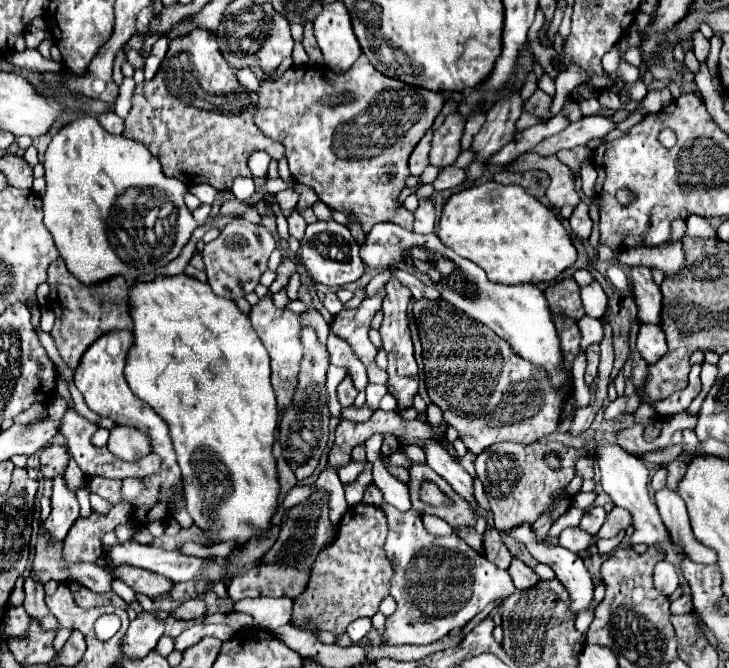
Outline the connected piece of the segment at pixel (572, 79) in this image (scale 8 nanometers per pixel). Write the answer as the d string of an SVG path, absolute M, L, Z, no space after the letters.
M572 64L564 71L559 72L559 75L555 79L556 94L551 106L552 115L557 115L560 112L567 96L581 84L581 80L582 83L585 83L588 80L588 76L576 64Z

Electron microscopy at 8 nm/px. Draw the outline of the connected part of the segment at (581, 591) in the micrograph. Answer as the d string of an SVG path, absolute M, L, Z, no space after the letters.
M519 524L507 532L507 536L523 542L527 550L533 554L537 562L543 562L553 568L555 576L563 582L571 596L571 610L577 614L587 608L593 600L593 580L579 554L565 550L559 544L551 544L547 540L539 540L531 524Z

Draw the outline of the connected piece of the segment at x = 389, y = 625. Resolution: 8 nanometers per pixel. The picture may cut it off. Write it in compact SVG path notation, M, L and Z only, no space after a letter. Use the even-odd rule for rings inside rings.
M383 508L389 520L389 536L385 550L395 564L391 578L391 596L397 602L397 610L387 616L383 632L371 630L365 640L373 646L397 646L397 644L429 644L439 636L445 636L453 628L465 626L473 616L485 610L491 602L503 600L515 592L515 586L507 570L497 568L485 560L479 552L471 550L457 534L437 538L423 528L421 514L415 510L399 512L395 508ZM471 562L473 562L473 586L471 586Z

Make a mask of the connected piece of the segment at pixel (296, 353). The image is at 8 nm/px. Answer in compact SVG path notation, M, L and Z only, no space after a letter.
M261 298L257 306L253 306L251 314L251 324L255 332L259 334L263 346L267 348L271 356L271 384L277 396L277 406L279 406L279 416L293 404L293 394L297 388L297 374L299 374L299 364L303 358L303 344L301 344L301 314L289 312L289 310L279 310L273 306L273 300Z

